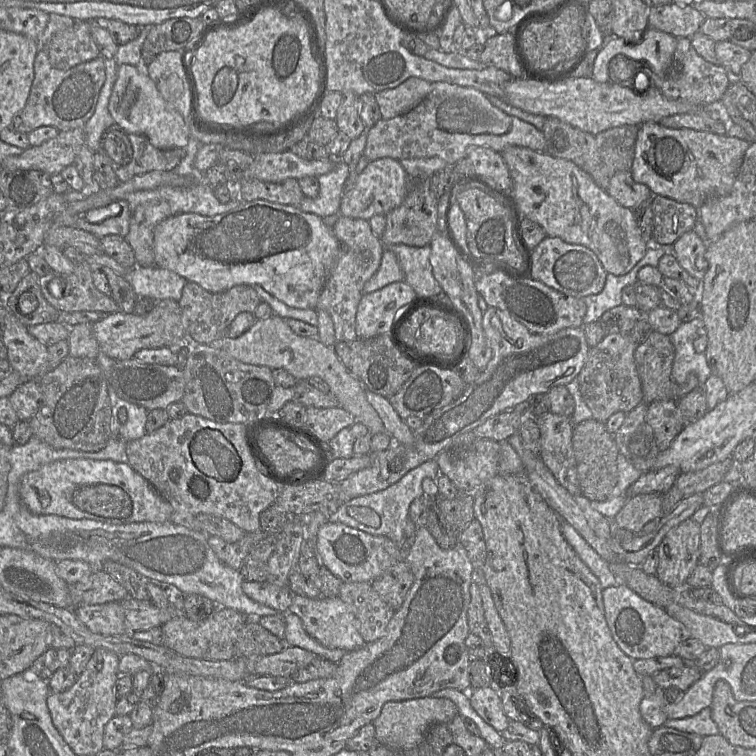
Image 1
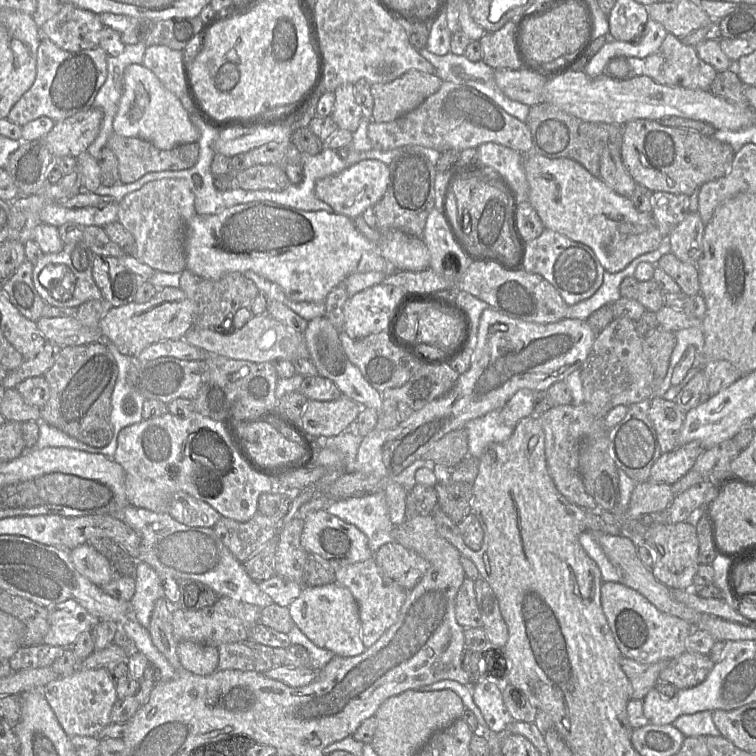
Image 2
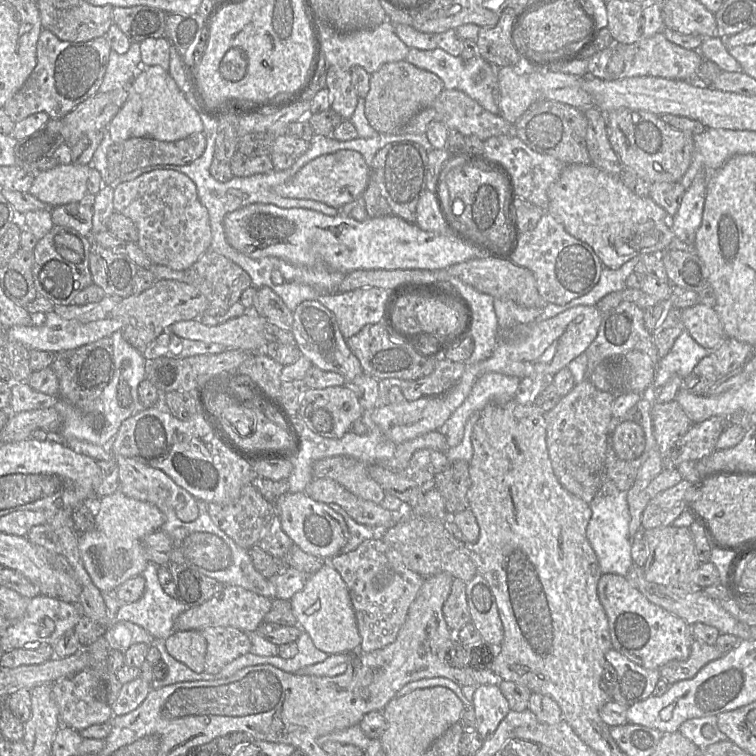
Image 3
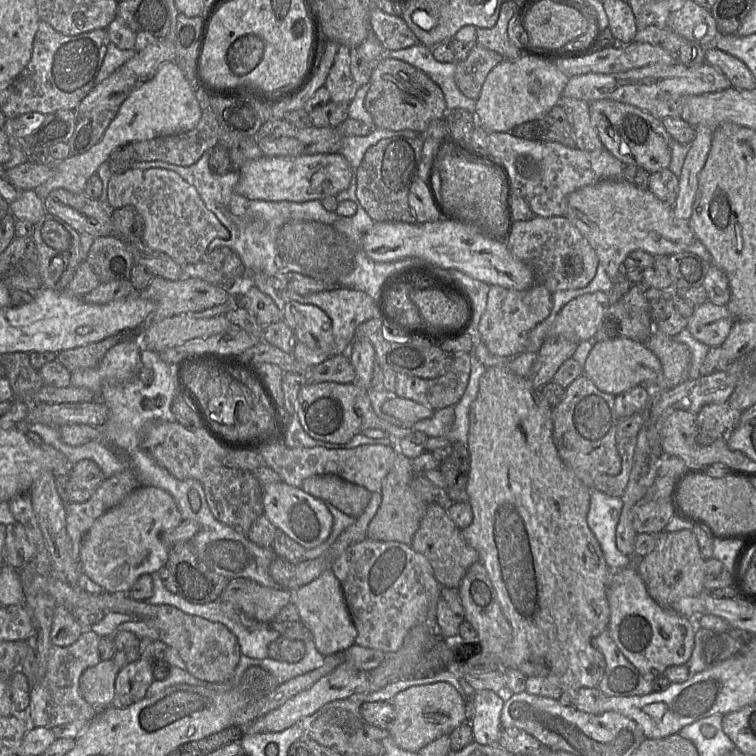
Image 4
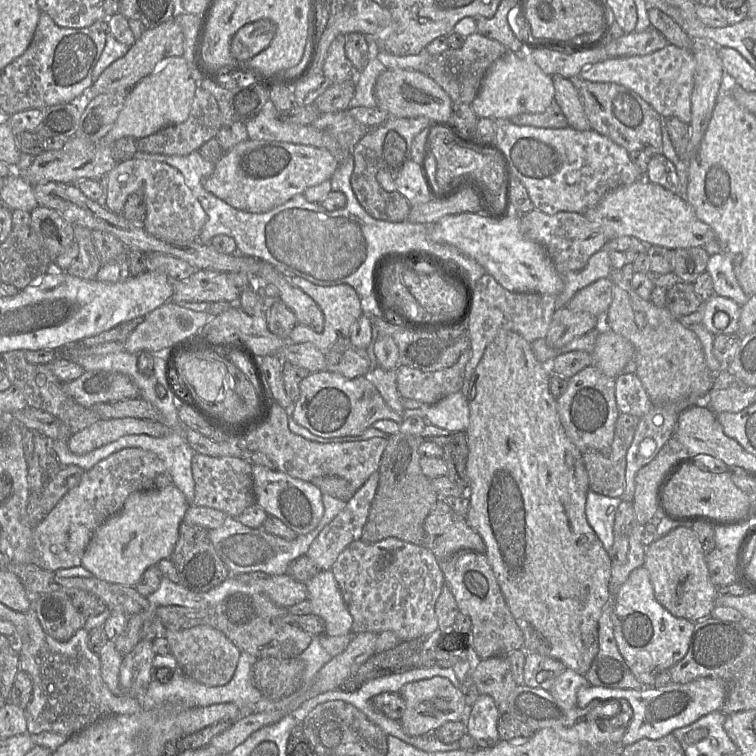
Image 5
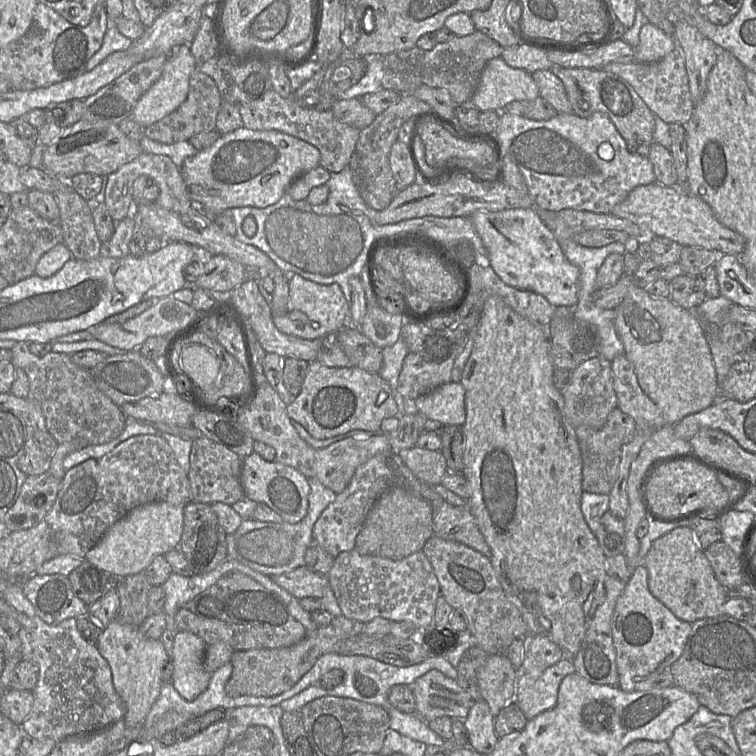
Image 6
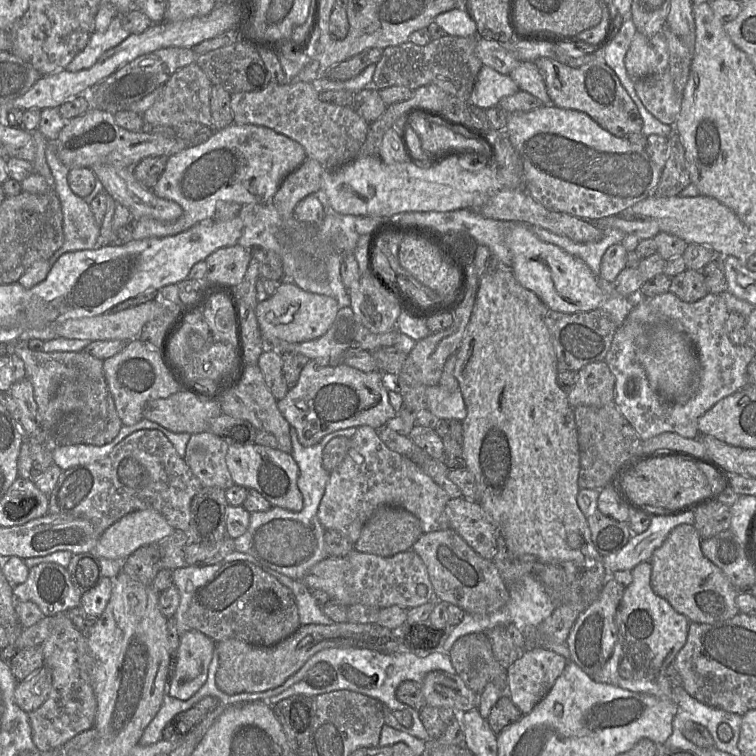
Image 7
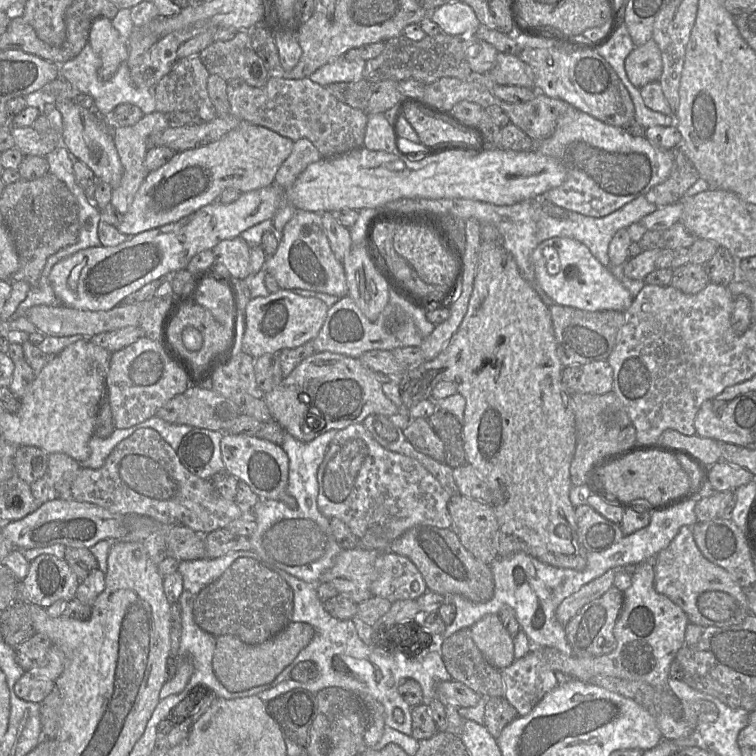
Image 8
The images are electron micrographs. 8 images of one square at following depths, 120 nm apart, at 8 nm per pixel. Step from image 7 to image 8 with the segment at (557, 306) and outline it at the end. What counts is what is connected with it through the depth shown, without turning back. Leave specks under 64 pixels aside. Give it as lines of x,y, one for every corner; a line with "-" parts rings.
567,237
547,239
534,249
531,261
538,284
556,304
590,312
625,312
634,300
609,268
603,266
589,249
577,240

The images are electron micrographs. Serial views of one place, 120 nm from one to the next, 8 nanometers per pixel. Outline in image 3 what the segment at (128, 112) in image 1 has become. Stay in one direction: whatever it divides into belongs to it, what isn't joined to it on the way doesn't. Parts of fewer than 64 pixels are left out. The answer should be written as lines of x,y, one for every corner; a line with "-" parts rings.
150,66
141,67
137,72
126,101
108,124
107,131
114,144
136,137
173,142
203,132
203,123
199,112
188,102
169,72
161,66

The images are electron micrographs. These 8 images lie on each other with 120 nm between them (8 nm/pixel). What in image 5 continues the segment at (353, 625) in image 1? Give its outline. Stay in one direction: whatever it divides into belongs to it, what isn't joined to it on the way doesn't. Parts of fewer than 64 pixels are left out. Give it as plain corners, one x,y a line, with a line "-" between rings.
319,571
305,584
312,614
320,616
325,622
324,633
329,636
350,634
353,618
345,605
332,571

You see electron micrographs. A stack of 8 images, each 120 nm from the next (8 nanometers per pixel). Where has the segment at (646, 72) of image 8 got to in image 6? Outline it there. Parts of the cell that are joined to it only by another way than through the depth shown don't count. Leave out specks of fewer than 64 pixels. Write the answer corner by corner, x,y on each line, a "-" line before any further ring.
646,23
639,33
639,43
635,47
635,61
639,63
659,61
676,46
673,36
667,35
653,24

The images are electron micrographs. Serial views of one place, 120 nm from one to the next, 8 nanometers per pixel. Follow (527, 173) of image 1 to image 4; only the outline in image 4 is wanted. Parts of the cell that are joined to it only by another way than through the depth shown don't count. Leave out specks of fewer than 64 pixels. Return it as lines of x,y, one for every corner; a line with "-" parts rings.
623,179
605,180
574,191
568,197
565,217
587,239
612,281
619,279
620,265
634,250
644,250
654,256
666,256
687,252
687,248
698,239
689,220
676,217
674,206
657,198
649,189
642,190

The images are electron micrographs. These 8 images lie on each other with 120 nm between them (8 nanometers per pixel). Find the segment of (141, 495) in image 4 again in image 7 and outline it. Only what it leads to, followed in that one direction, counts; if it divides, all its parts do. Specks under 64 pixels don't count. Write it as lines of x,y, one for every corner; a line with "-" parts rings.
153,509
133,511
110,525
90,553
97,558
125,560
138,548
158,544
174,531

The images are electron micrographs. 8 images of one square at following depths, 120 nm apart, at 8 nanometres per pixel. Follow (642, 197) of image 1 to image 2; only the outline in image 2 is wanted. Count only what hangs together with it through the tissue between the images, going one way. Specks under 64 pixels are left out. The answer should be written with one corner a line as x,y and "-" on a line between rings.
609,143
600,157
600,178
616,193
631,198
637,185
624,166
621,145

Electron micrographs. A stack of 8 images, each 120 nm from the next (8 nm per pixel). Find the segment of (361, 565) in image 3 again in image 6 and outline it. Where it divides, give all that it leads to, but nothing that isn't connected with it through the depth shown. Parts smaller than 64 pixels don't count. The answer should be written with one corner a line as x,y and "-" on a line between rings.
356,549
341,552
328,573
330,587
345,617
367,623
376,617
409,621
418,629
433,625
440,585
422,550
398,560
362,555

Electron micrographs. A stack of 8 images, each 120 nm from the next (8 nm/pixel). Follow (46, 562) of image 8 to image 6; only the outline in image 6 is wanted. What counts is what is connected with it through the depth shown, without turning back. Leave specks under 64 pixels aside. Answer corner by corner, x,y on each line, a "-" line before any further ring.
33,574
22,588
38,617
49,625
88,614
88,606
74,594
69,578
62,574

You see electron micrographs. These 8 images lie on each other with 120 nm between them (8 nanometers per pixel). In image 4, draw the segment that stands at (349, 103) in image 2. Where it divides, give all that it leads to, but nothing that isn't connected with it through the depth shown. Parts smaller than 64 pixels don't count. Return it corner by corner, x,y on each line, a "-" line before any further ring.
339,45
325,83
331,100
347,105
353,100
360,87
350,71
350,49
346,45

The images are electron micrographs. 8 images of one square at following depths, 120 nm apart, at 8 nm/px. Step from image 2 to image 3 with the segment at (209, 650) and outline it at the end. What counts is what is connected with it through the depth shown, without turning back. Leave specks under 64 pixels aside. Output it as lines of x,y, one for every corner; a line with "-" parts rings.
178,631
164,640
168,653
197,673
205,670
207,643
199,631

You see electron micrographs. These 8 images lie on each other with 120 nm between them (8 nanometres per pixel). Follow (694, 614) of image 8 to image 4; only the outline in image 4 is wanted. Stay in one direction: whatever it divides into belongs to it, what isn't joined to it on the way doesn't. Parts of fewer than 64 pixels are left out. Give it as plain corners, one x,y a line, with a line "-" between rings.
683,529
656,535
652,550
630,566
638,570
649,595
663,608
671,608
681,598
697,596
705,590
705,563
696,535
692,530

